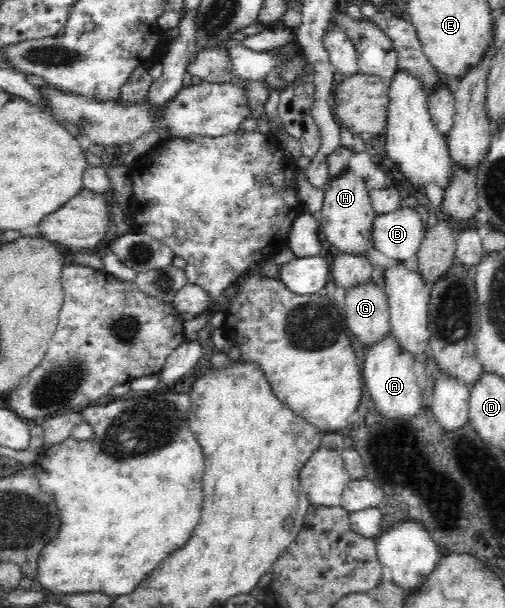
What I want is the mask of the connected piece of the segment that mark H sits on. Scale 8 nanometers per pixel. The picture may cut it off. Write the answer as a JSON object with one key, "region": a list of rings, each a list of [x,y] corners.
{"region":[[[347,166],[337,176],[330,176],[325,185],[326,188],[322,189],[323,204],[319,210],[320,227],[324,236],[340,253],[356,256],[363,254],[367,257],[367,250],[371,250],[371,231],[376,212],[372,207],[365,181]]]}

